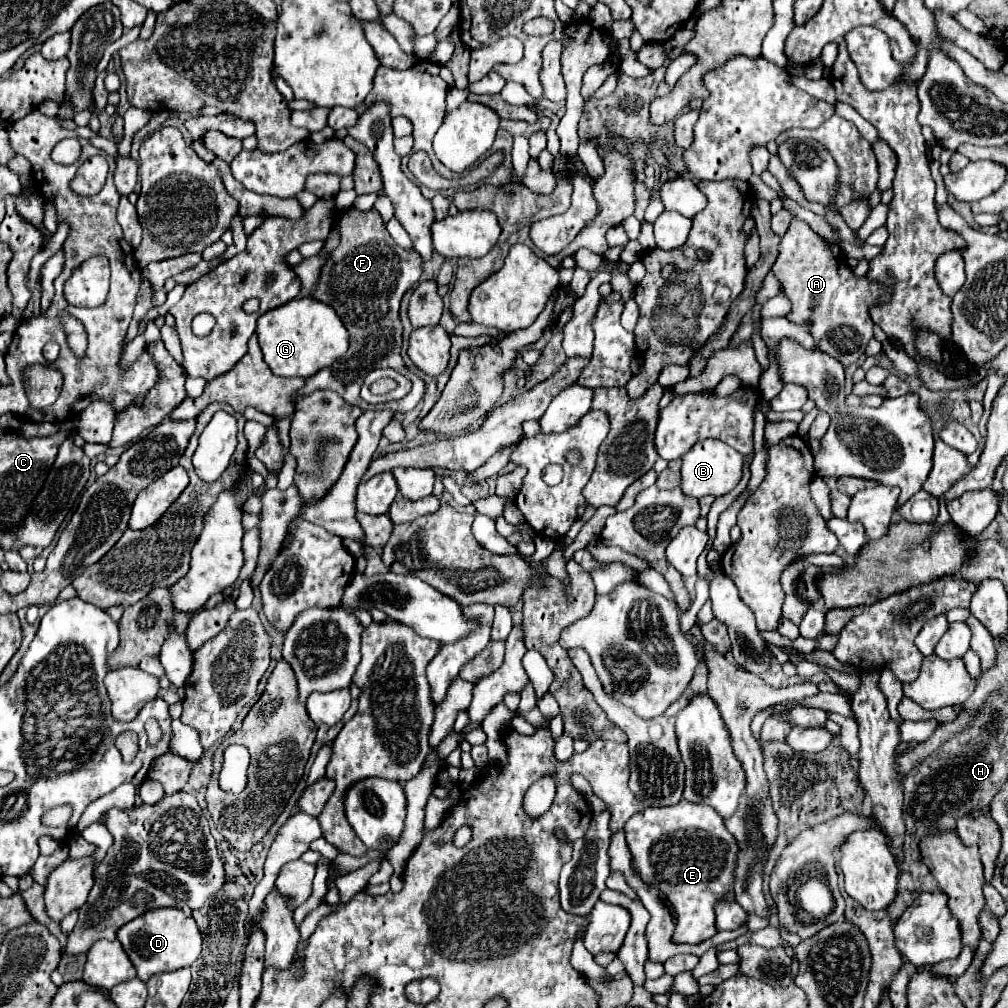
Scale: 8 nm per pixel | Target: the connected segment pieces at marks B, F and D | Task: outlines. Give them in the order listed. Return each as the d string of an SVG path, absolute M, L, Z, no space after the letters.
M702 440L682 458L682 490L694 498L712 494L724 496L742 480L742 464L744 456L738 454L732 446L726 446L722 440Z
M344 210L340 214L340 238L340 246L322 268L318 288L312 296L338 312L340 320L350 332L350 348L332 366L326 366L318 374L310 376L306 384L290 396L290 402L296 404L300 398L306 398L316 390L334 390L344 402L366 410L366 402L360 398L360 386L366 374L376 368L392 368L412 382L410 402L414 410L424 398L424 380L412 374L400 356L402 324L398 318L398 308L404 292L422 276L422 256L414 250L402 250L390 238L376 210Z
M158 908L134 918L118 930L118 940L130 956L142 982L148 982L148 978L154 974L190 966L200 956L202 948L202 938L196 922L178 908Z

